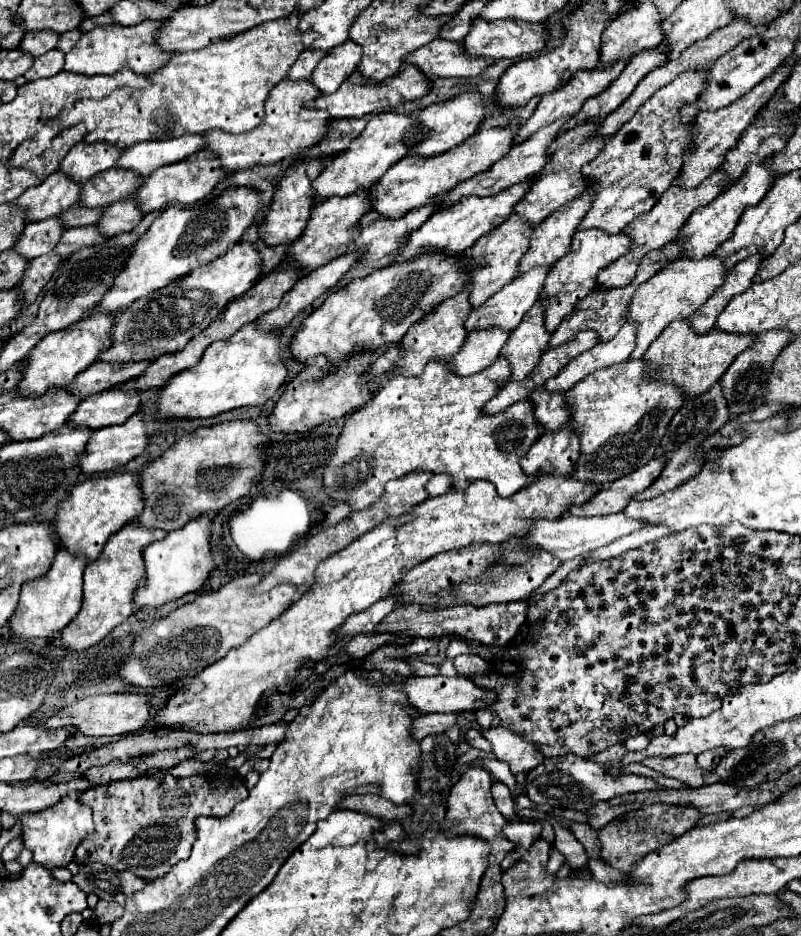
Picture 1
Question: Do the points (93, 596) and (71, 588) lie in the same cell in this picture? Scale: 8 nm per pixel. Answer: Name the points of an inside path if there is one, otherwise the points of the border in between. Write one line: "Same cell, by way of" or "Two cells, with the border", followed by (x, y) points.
Two cells, with the border (58, 636), (59, 632), (80, 612), (83, 601), (83, 572), (89, 565), (89, 562)

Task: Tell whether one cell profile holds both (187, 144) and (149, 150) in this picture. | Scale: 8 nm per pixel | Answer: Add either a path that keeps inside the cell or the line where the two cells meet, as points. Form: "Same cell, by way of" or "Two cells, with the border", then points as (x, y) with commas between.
Same cell, by way of (168, 150)

